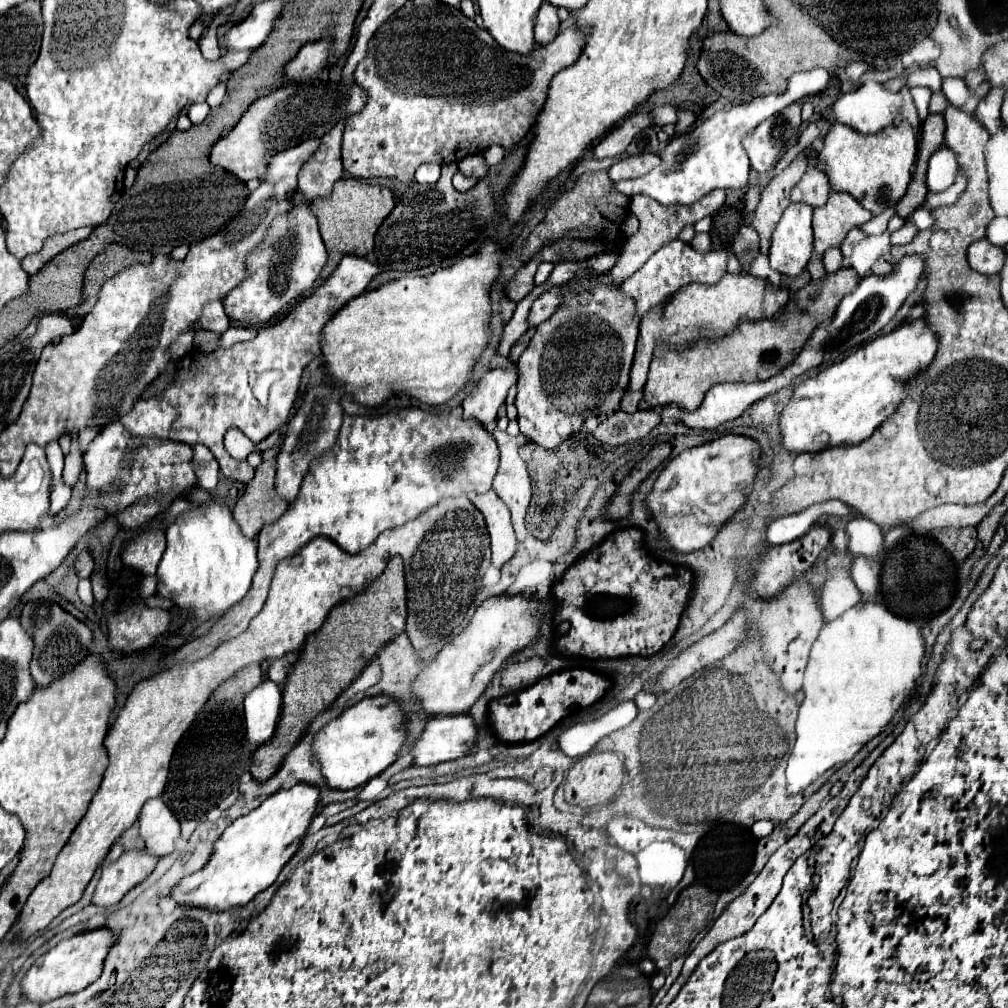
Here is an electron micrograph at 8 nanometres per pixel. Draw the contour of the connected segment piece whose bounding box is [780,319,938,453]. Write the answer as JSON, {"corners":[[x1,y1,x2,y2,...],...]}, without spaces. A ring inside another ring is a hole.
{"corners":[[918,319,914,323,904,323,888,335,876,337,874,341,862,345,858,351,850,353,844,361,830,365,820,371,816,377,808,377,800,385,794,387,790,403,784,407,780,415,780,443,788,453,820,453,832,447,858,445,868,439,876,427,894,413,896,405,904,399,904,387,910,379,914,379,924,365,932,363,934,353,938,349,938,339,934,331]]}

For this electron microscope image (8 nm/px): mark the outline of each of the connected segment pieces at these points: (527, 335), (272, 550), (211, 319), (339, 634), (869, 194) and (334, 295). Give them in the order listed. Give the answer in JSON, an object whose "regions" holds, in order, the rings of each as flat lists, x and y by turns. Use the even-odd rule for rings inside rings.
{"regions":[[[535,327,529,328,522,336,521,338,515,343,515,345,510,350,509,359,513,362,517,362,520,355,525,351,526,347,528,346,528,343,534,336,534,333,536,331]],[[418,407,390,409,390,411,384,413,384,415,366,415,366,417,344,413,344,421,342,421,342,427,340,427,340,431,338,431,336,445,334,445,332,449,324,451,322,455,314,457,314,461,310,463,310,469,308,469,308,473,306,473,306,477,304,477,304,481,302,481,302,485,300,485,300,493,298,493,298,497,292,501,292,505,290,505,290,509,284,513,284,517,280,517,280,521,276,521,274,525,266,525,266,527,260,531,260,537,258,537,258,561,260,561,260,569,258,569,258,573,256,573,256,577,254,577,254,581,252,581,252,589,248,591,248,595,246,595,240,603,236,603,236,605,212,627,212,631,208,633,208,637,216,637,216,643,222,643,222,641,226,641,226,639,232,639,232,637,240,635,240,633,248,627,250,619,260,613,260,609,262,609,262,605,264,605,264,601,266,601,268,587,270,587,272,575,274,575,274,571,276,571,276,565,278,565,284,557,294,555,300,547,304,547,304,545,306,545,308,541,312,541,314,537,328,537,328,539,332,539,340,549,344,549,346,553,360,553,360,551,366,549,382,531,392,529,392,527,398,527,398,525,404,525,406,521,418,517,420,513,424,513,426,509,430,509,432,505,436,505,440,499,458,497,458,495,464,495,464,493,470,493,470,491,486,493,486,491,492,487,492,479,494,479,494,475,496,475,496,469,498,469,498,445,496,445,496,439,494,439,476,419,464,421,464,419,462,419,462,407,452,407,452,409,444,411,442,415,432,415,432,413,428,413,428,411,424,411,424,409,418,409]],[[210,301,208,305,204,305,202,315,194,323,194,327,188,329,188,333,196,333,200,329,208,329,208,331,214,331,214,333,224,333,228,327,230,327,230,319,224,313,222,301]],[[400,555,392,557,376,583,368,585,354,599,336,605,324,625,306,639,298,661,286,677,282,691,282,713,272,739,260,745,252,755,250,773,258,781,270,779,280,769,284,757,302,737,312,719,324,711,376,657,378,649,390,639,404,633,406,625,406,583,404,561]],[[902,121,900,125,888,125,874,135,856,133,856,129,844,123,834,123,824,139,824,147,818,157,826,161,826,175,834,191,850,193,872,215,878,215,886,207,894,207,906,193,916,161,916,149,918,135,908,121]],[[344,257,336,271,308,297,278,323,264,325,252,341,236,343,228,349,214,349,210,353,190,351,178,361,178,373,174,383,164,393,136,401,134,407,120,417,120,423,128,429,132,439,170,439,188,445,202,443,216,457,220,471,234,481,248,483,254,477,254,467,246,459,234,459,226,453,222,437,228,429,240,429,254,445,264,441,270,433,288,423,290,409,296,401,300,377,306,365,322,353,320,335,324,325,354,297,362,295,370,279,378,273,378,267,362,257],[264,371,280,371,284,383,284,395,276,395,276,403,260,405,254,397,254,385]]]}

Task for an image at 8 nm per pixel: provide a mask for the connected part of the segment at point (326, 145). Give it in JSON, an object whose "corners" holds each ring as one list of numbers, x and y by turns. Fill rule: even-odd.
{"corners":[[344,121,334,125,322,137,318,151,304,163,298,173,298,189,306,199,326,197,332,191,332,185,342,177,342,159,340,159,340,141,342,141]]}

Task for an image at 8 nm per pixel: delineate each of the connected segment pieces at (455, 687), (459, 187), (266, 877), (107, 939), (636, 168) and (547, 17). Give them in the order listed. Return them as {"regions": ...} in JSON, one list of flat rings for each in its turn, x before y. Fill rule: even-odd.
{"regions":[[[500,595,486,599,454,641,446,643,432,661,418,673,410,693,426,715,460,715,468,713,474,701,484,693,492,675,518,649,534,641,540,625,542,603,524,595]],[[456,171,456,175,454,175,452,183,454,183,454,189,456,189,456,191,468,191,468,189,470,189,470,187,476,183,476,179,472,179,472,177,466,177,464,173]],[[294,785,280,789,260,807,238,817,216,839,206,865,178,881,172,895,182,907,198,907,206,911,224,911,250,903,260,891,270,887,284,863,296,853,318,807,318,787]],[[94,929,94,931,84,931,78,933,70,939,60,941,56,947,52,947,48,953,40,955,36,963,28,969,24,975,20,989,22,989,22,999,30,1003,48,1003,54,1001,66,993,76,993,94,983,100,975,104,957,112,945,112,933,108,929]],[[646,153,646,155,636,155,636,157,626,157,620,159,618,163,614,163,608,169,608,175,612,181,620,181,620,179,636,179,642,177,644,173,648,173,652,167,658,165,658,157,656,153]],[[542,3,538,17,536,17,534,41,538,45,548,45,552,39,556,39,558,29,560,29,560,19,556,15,556,7,550,3]]]}

